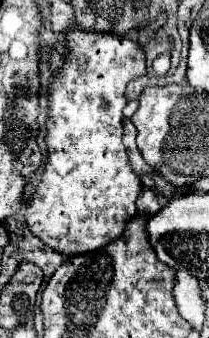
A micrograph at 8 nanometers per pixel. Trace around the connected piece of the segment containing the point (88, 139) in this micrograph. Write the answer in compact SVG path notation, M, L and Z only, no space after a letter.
M77 24L69 26L65 30L65 48L67 48L67 56L63 56L63 68L53 74L51 78L51 84L49 84L49 108L47 108L47 120L45 120L45 128L47 128L47 136L45 136L45 142L47 142L47 164L45 164L45 172L41 176L41 182L35 186L35 194L33 198L27 202L27 210L25 210L25 222L29 226L29 230L41 240L45 242L47 246L51 246L53 250L65 254L65 256L73 256L73 254L85 254L89 250L99 250L101 246L109 244L113 238L121 236L121 230L125 228L125 220L129 220L129 216L137 214L137 196L139 192L143 190L141 186L141 180L133 174L129 162L127 162L127 152L125 152L125 146L121 142L121 136L123 136L123 116L121 116L121 110L125 108L127 100L125 100L125 86L129 80L133 78L139 78L145 74L145 54L143 54L143 48L139 46L139 42L133 42L131 38L127 36L119 36L119 34L99 34L97 30L85 30Z

